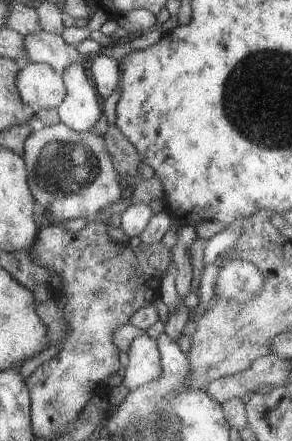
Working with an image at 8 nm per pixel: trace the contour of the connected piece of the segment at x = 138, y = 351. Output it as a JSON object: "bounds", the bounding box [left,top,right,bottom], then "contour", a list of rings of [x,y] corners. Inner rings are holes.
{"bounds":[121,332,161,391],"contour":[[[146,332],[132,338],[127,359],[121,384],[128,391],[160,377],[161,361],[157,343]]]}

